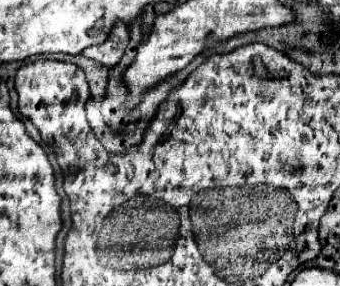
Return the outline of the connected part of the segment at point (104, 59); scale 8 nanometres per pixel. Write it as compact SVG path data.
M117 23L117 27L113 27L113 31L109 33L109 39L105 43L101 43L97 47L87 47L83 51L83 55L107 69L113 69L121 61L127 45L129 45L129 31L123 23Z

